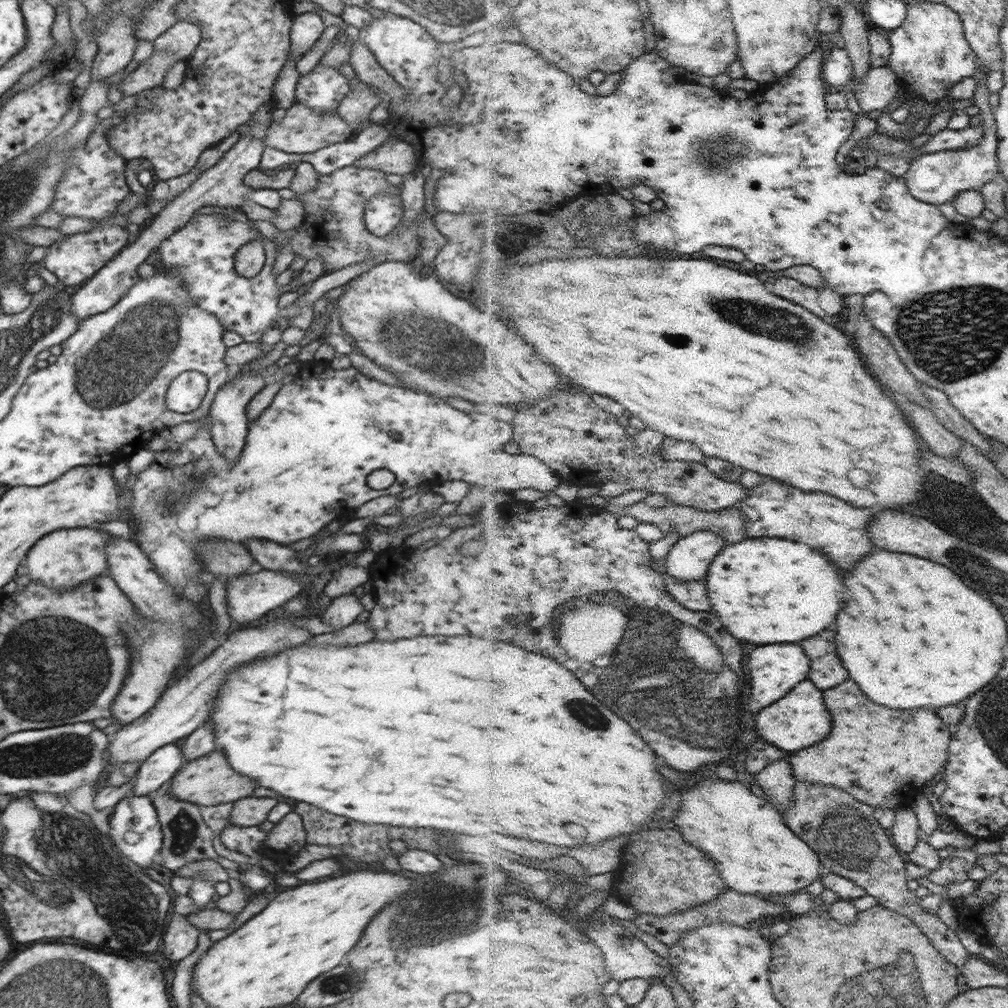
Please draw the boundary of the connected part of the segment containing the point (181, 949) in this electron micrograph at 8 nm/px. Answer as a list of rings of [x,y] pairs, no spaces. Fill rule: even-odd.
[[[175,914],[162,937],[166,958],[180,961],[186,956],[190,956],[198,946],[197,940],[201,931],[192,926],[184,915]]]

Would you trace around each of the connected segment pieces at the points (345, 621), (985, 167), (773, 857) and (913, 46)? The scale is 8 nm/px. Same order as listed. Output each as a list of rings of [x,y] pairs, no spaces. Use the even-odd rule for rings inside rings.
[[[353,593],[337,596],[322,614],[321,621],[334,629],[354,623],[356,617],[364,611],[359,599],[360,597]]]
[[[978,79],[975,86],[975,104],[980,108],[983,123],[983,135],[978,144],[958,149],[943,150],[935,153],[926,153],[918,156],[905,174],[911,191],[916,198],[924,199],[924,202],[933,205],[953,202],[955,197],[964,190],[981,190],[988,185],[1000,172],[998,168],[997,146],[997,126],[995,116],[991,110],[989,97],[991,92],[987,87],[987,81]]]
[[[709,771],[703,772],[703,775],[705,777],[696,782],[698,786],[686,792],[684,812],[678,816],[678,824],[692,846],[700,848],[704,854],[716,861],[732,889],[744,894],[762,896],[792,894],[805,891],[822,878],[822,866],[825,866],[823,860],[787,823],[784,812],[772,804],[772,801],[754,794],[747,782],[720,780]]]
[[[922,2],[909,5],[909,15],[906,22],[900,28],[892,30],[891,41],[893,55],[890,66],[902,79],[902,85],[906,91],[914,90],[917,96],[929,101],[939,101],[947,97],[950,88],[962,78],[974,77],[979,68],[979,57],[968,42],[964,32],[963,19],[952,7],[937,2]]]

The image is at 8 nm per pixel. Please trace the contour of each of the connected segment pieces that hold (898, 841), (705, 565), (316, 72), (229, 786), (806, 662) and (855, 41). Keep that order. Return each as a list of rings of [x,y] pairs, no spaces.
[[[905,804],[897,810],[897,822],[889,830],[898,849],[910,857],[920,845],[921,823],[918,814]]]
[[[709,530],[682,536],[668,556],[668,572],[685,581],[706,579],[715,558],[727,545],[721,534]]]
[[[318,63],[309,75],[299,77],[295,97],[297,103],[321,113],[336,113],[348,90],[349,81],[338,73],[338,69],[320,66]]]
[[[214,750],[202,758],[184,762],[173,776],[169,784],[168,794],[176,800],[184,800],[190,804],[202,806],[218,806],[218,804],[234,803],[238,798],[250,796],[256,790],[256,782],[248,776],[234,772],[222,750]]]
[[[772,644],[772,646],[760,646],[752,652],[750,658],[750,672],[754,682],[754,694],[752,694],[752,710],[762,710],[772,706],[774,702],[788,696],[800,682],[810,678],[812,672],[812,660],[806,654],[806,650],[800,644]]]
[[[854,5],[843,10],[843,27],[840,32],[845,39],[845,46],[855,64],[855,81],[859,84],[872,70],[871,29],[863,11]]]

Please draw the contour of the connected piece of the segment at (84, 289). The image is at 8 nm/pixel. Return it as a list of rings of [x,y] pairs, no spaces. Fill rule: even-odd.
[[[251,134],[240,136],[229,151],[218,159],[212,167],[206,169],[186,190],[170,201],[166,206],[155,215],[154,221],[148,228],[139,232],[132,238],[130,243],[123,248],[112,260],[109,260],[92,278],[74,288],[72,295],[72,308],[70,313],[76,315],[78,319],[88,319],[108,311],[112,306],[123,299],[129,288],[138,280],[137,268],[145,262],[162,241],[179,231],[192,218],[200,206],[218,205],[221,207],[235,207],[242,205],[242,198],[250,198],[255,203],[269,208],[278,209],[283,198],[278,191],[273,188],[250,188],[243,183],[243,176],[258,167],[262,151],[263,141],[253,138]]]

